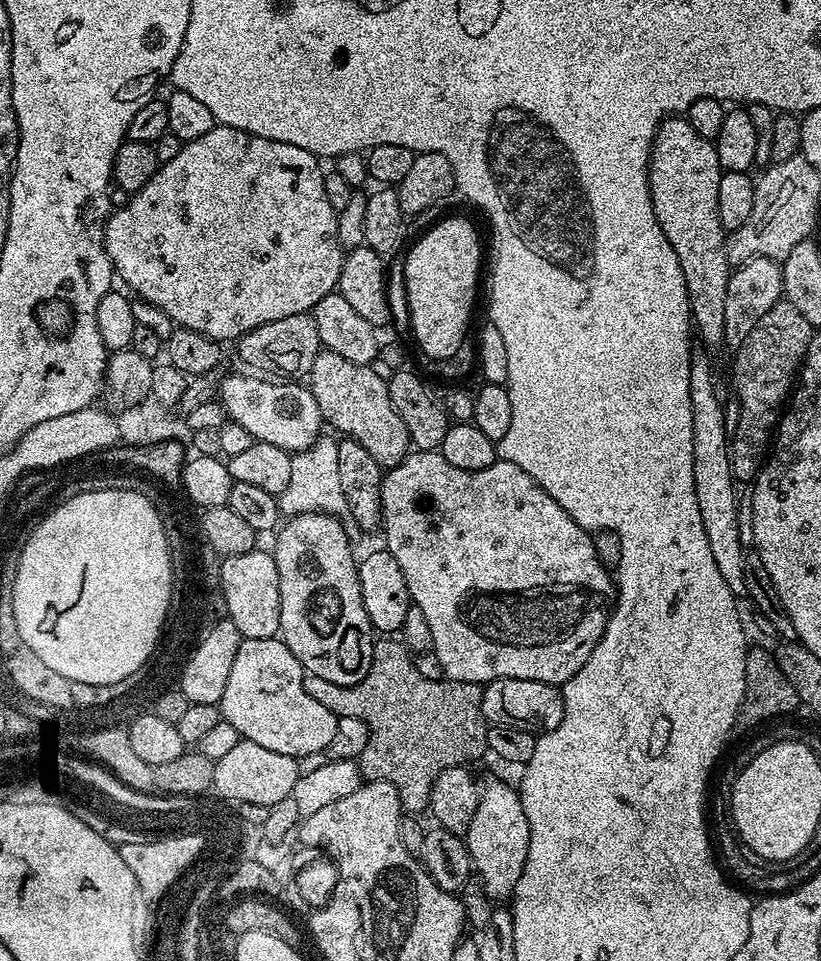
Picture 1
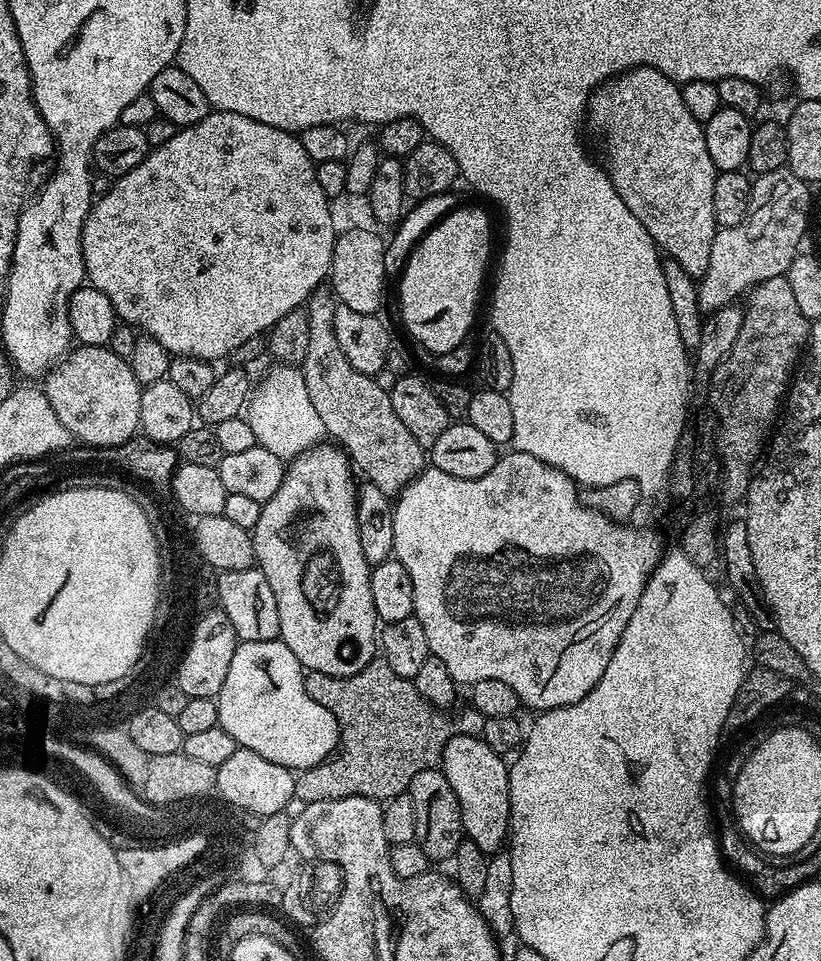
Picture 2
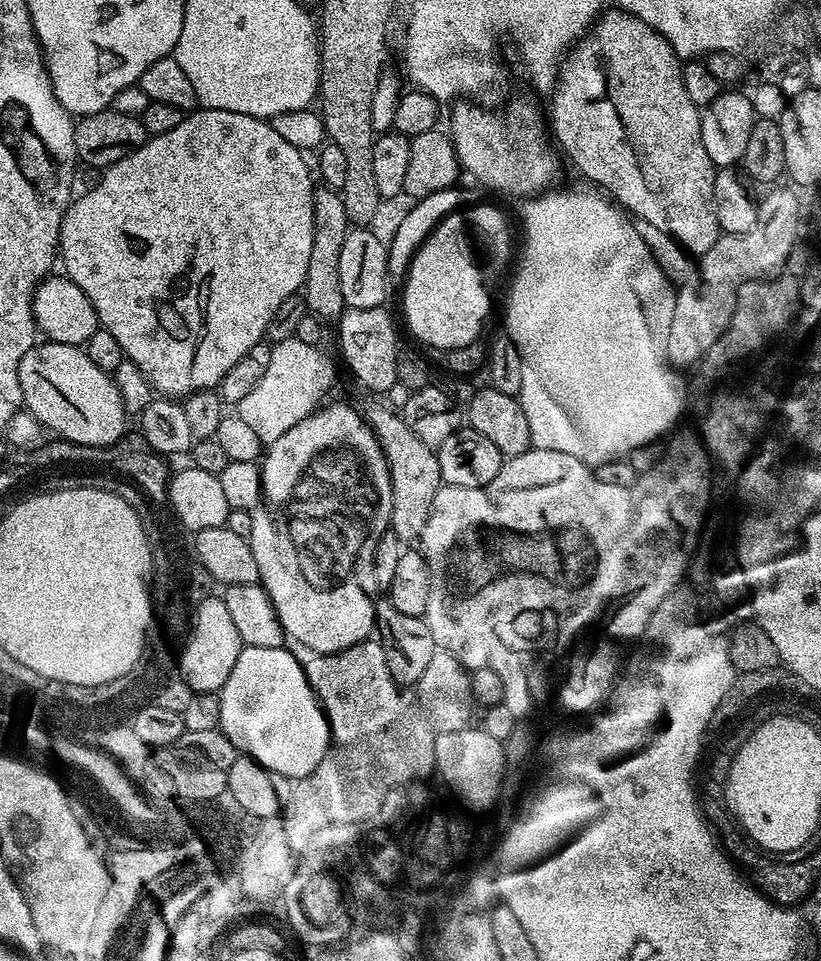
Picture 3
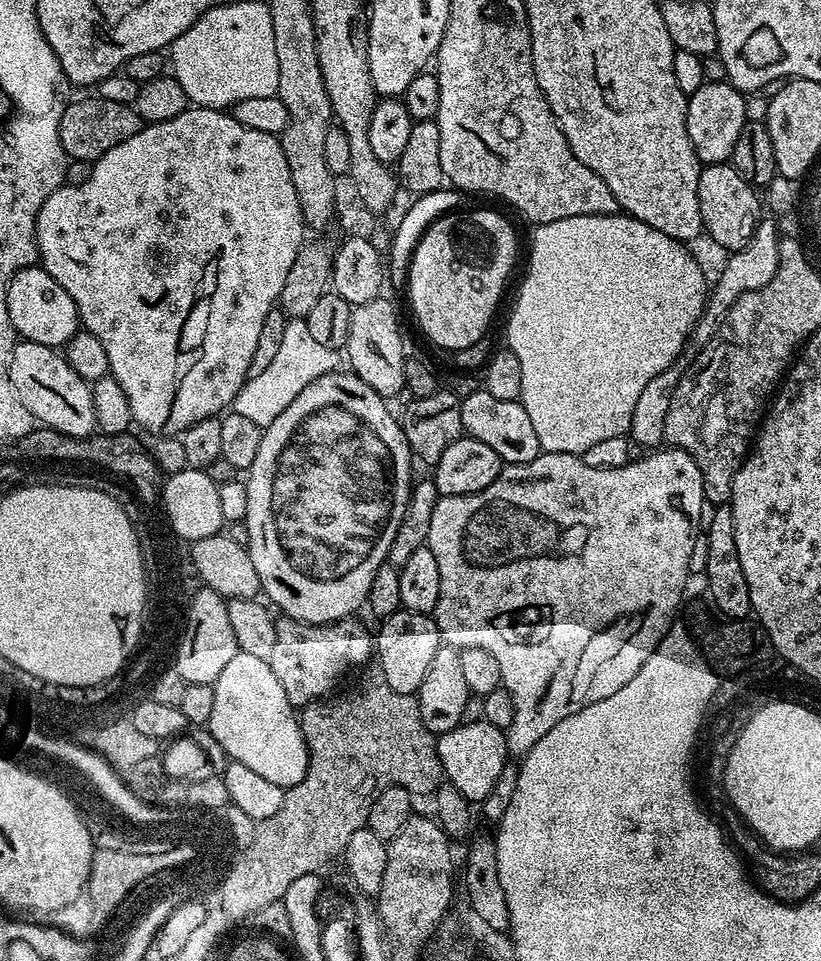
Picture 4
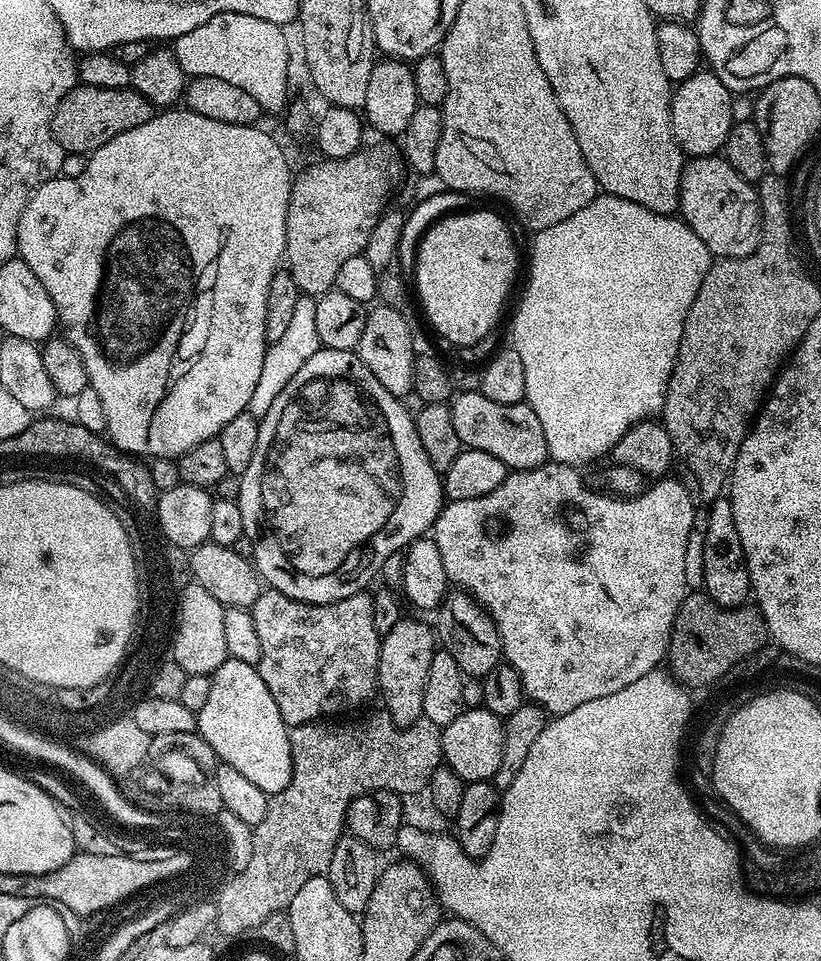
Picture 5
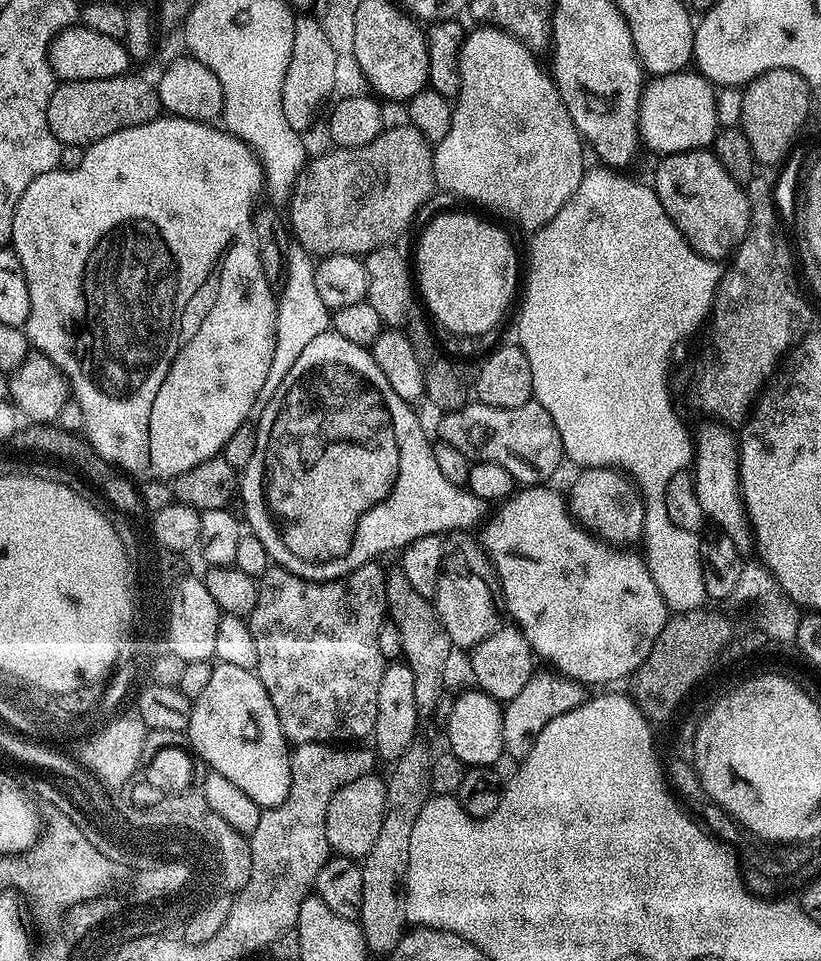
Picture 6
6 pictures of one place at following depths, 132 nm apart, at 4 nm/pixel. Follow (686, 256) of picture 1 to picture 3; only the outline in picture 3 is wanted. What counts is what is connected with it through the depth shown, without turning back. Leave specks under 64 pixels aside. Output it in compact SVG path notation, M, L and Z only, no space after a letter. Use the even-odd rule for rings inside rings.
M605 10L601 12L600 15L597 16L595 24L593 24L592 27L589 28L588 31L585 32L584 35L581 36L580 39L568 49L567 56L561 59L560 67L556 74L556 83L550 93L550 99L552 99L552 128L550 124L551 135L554 137L554 140L554 135L556 135L557 141L555 140L555 143L558 145L558 148L558 143L560 143L561 148L559 148L559 151L561 153L564 151L565 154L568 155L569 162L572 163L573 166L576 167L577 170L580 171L590 183L592 183L589 185L595 186L597 189L603 190L605 193L607 193L607 195L611 197L611 199L615 201L615 203L619 205L619 207L623 209L625 213L642 218L645 220L645 222L652 223L656 229L662 230L666 234L670 234L670 238L674 238L674 242L678 242L680 247L693 257L699 258L702 254L706 254L706 250L710 250L710 246L714 246L714 242L722 234L720 227L718 226L718 218L716 217L716 211L714 210L714 202L712 201L714 198L714 178L716 177L718 169L714 162L710 162L710 154L706 154L706 146L702 146L702 126L700 125L701 109L696 108L694 106L694 102L690 102L690 98L686 94L686 85L682 82L682 61L680 57L677 56L676 51L672 49L672 43L667 40L665 36L658 34L654 31L654 29L651 28L649 24L642 22L640 18L634 14L630 14L629 12L622 12L619 10Z

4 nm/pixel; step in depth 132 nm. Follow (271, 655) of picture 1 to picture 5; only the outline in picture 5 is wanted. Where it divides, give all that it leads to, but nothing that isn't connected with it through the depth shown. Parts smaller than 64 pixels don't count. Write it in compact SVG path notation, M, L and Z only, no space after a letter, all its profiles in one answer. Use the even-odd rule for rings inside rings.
M227 659L218 666L218 670L211 675L212 685L206 706L198 713L198 731L210 746L214 746L217 761L222 764L234 766L249 782L254 782L258 790L267 792L281 792L292 777L292 755L290 754L289 725L284 723L282 714L278 714L278 702L270 698L270 690L266 682L262 682L260 669L255 664L238 662Z

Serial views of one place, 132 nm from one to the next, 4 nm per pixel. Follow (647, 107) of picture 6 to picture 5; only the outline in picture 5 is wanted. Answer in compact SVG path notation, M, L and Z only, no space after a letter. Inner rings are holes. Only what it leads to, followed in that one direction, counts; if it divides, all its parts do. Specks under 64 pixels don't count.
M698 70L690 78L679 81L672 94L672 129L678 146L689 157L715 156L723 149L734 123L732 116L733 92L710 70Z

